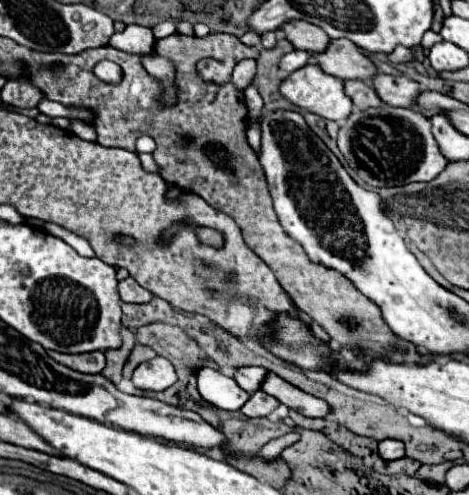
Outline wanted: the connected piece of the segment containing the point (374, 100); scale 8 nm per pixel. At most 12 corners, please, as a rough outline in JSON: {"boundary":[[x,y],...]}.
{"boundary":[[348,79],[344,93],[358,109],[382,105],[370,83]]}

